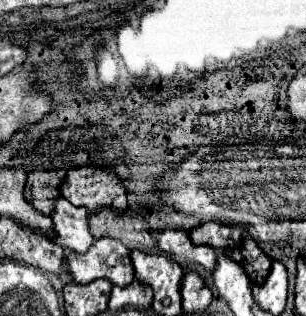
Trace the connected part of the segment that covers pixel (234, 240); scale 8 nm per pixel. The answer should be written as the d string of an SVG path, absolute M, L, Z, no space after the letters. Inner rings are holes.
M203 222L197 226L191 234L191 240L195 244L207 244L211 248L227 248L227 246L239 246L241 244L241 230L225 226L221 222Z

